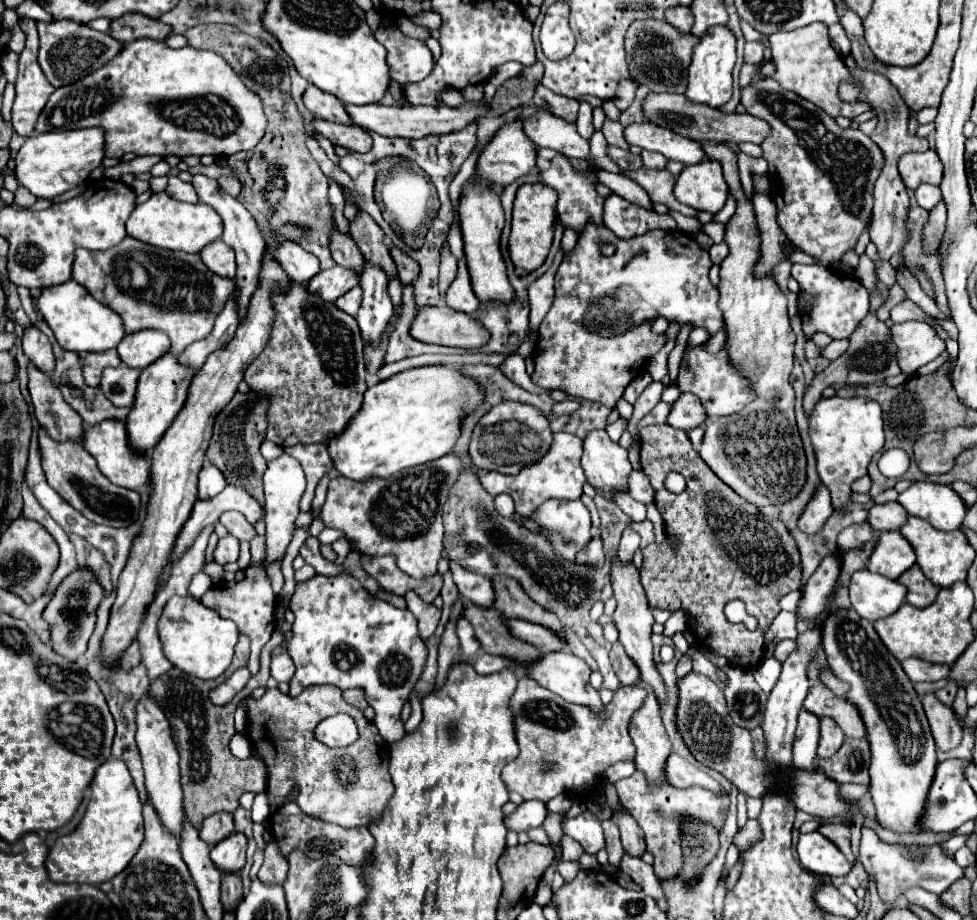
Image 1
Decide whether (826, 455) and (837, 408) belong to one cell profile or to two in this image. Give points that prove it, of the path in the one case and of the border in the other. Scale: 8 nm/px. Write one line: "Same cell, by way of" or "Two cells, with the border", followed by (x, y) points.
Same cell, by way of (829, 450)

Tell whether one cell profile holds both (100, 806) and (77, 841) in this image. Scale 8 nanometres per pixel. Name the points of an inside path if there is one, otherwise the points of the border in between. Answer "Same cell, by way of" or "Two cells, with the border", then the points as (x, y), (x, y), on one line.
Same cell, by way of (87, 826)

